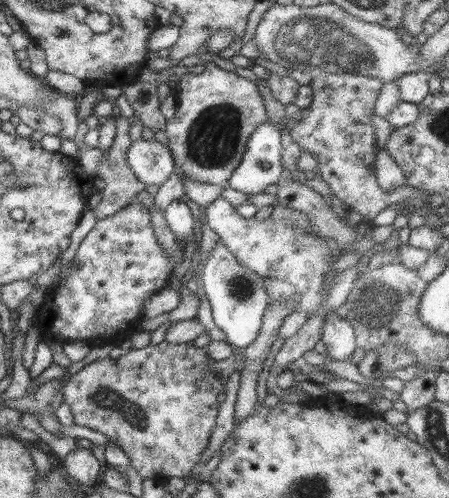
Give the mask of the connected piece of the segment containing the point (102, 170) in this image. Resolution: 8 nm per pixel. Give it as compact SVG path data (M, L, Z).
M119 114L115 117L114 123L116 126L115 138L112 140L111 146L105 151L105 154L95 166L96 176L105 182L105 188L103 188L103 192L100 193L101 200L97 203L95 208L93 208L93 211L95 211L95 219L97 220L115 214L120 208L134 201L135 196L144 190L144 185L133 175L127 164L127 147L132 143L128 135L130 120L127 120L127 118Z

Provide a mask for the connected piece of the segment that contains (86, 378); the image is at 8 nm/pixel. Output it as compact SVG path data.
M164 340L159 344L149 344L145 348L129 349L115 360L105 357L84 365L78 372L68 377L68 382L61 389L62 400L69 408L72 422L75 425L91 428L103 434L113 445L125 453L130 461L130 466L135 469L135 472L141 478L182 478L187 480L193 468L198 464L204 449L208 446L217 415L217 408L220 405L219 397L224 395L225 383L230 374L231 364L229 364L229 360L216 361L211 359L207 355L205 347L195 347L191 342L173 345Z

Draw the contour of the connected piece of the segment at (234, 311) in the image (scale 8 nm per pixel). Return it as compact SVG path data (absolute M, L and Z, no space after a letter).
M216 242L208 252L205 264L201 269L201 288L209 302L211 316L215 326L225 334L225 340L231 347L242 350L255 340L261 318L267 306L267 293L259 275L243 267L235 256L221 242Z

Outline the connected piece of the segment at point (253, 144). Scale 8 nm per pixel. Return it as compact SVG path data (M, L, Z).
M265 121L259 124L247 139L245 153L227 180L229 188L233 188L246 196L261 193L265 187L273 185L283 170L281 164L281 128Z

